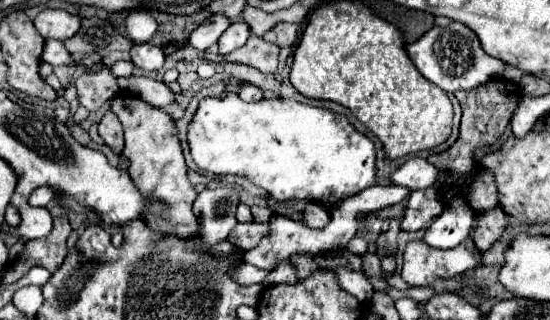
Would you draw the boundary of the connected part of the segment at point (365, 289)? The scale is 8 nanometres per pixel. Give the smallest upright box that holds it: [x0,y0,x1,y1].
[335,269,373,303]

